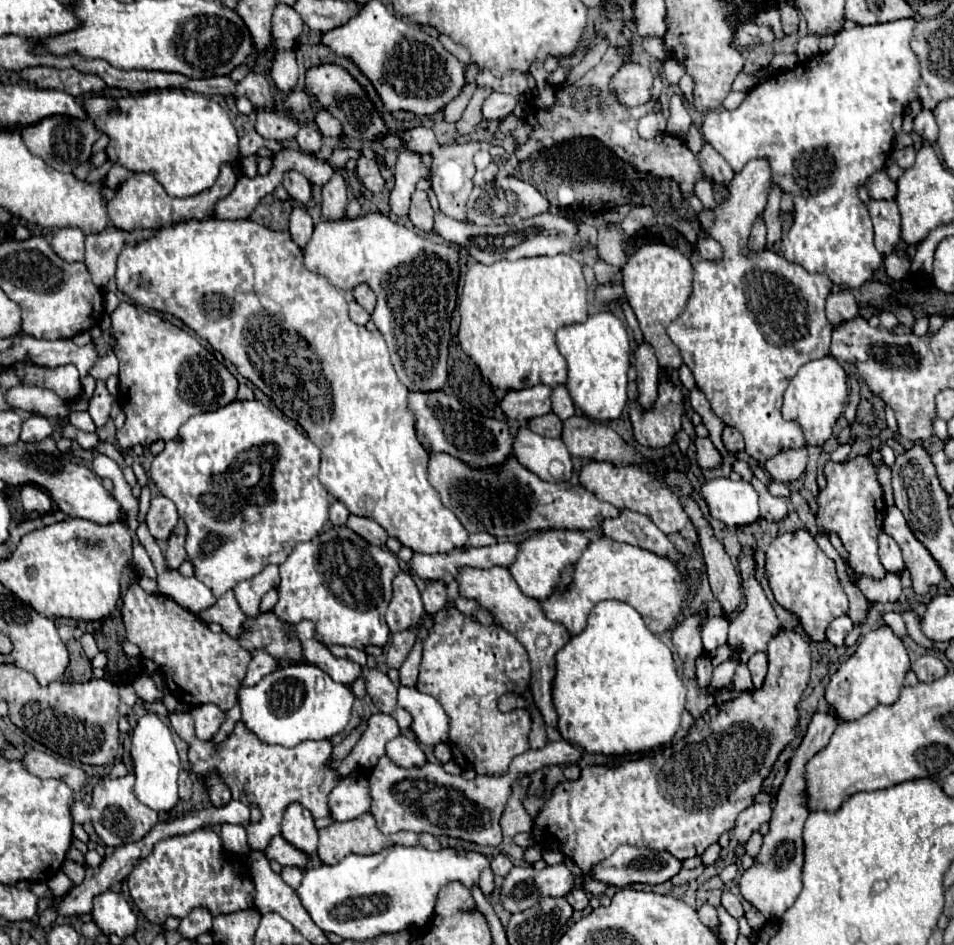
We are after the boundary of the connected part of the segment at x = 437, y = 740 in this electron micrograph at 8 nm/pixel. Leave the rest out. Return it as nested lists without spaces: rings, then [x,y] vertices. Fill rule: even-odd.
[[[399,688],[399,706],[409,710],[413,716],[411,730],[417,734],[417,740],[425,746],[437,746],[449,742],[449,716],[443,706],[429,694],[419,692],[417,688]]]

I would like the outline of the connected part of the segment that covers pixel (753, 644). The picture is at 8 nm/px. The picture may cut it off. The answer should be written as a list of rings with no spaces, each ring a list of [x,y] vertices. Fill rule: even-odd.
[[[745,546],[739,554],[739,572],[743,578],[743,592],[745,592],[747,606],[739,612],[739,616],[729,626],[729,646],[739,652],[741,662],[745,662],[755,652],[767,650],[767,642],[773,638],[773,634],[777,634],[777,630],[781,630],[781,622],[777,620],[775,610],[763,592],[763,586],[755,576],[755,568],[757,568],[755,550],[751,546]]]

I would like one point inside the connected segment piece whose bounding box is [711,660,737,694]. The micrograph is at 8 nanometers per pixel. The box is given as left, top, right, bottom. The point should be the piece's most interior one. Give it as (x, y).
(722, 675)

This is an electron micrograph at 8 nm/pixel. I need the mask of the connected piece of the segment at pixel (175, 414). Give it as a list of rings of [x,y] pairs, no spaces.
[[[121,302],[111,312],[111,330],[115,334],[117,346],[115,356],[119,358],[119,402],[127,414],[125,426],[117,430],[117,442],[121,448],[131,448],[135,444],[151,446],[157,440],[173,440],[179,428],[197,412],[211,412],[215,408],[227,406],[237,400],[237,378],[223,366],[211,352],[207,352],[191,334],[161,320],[157,314],[139,310],[131,302]]]

